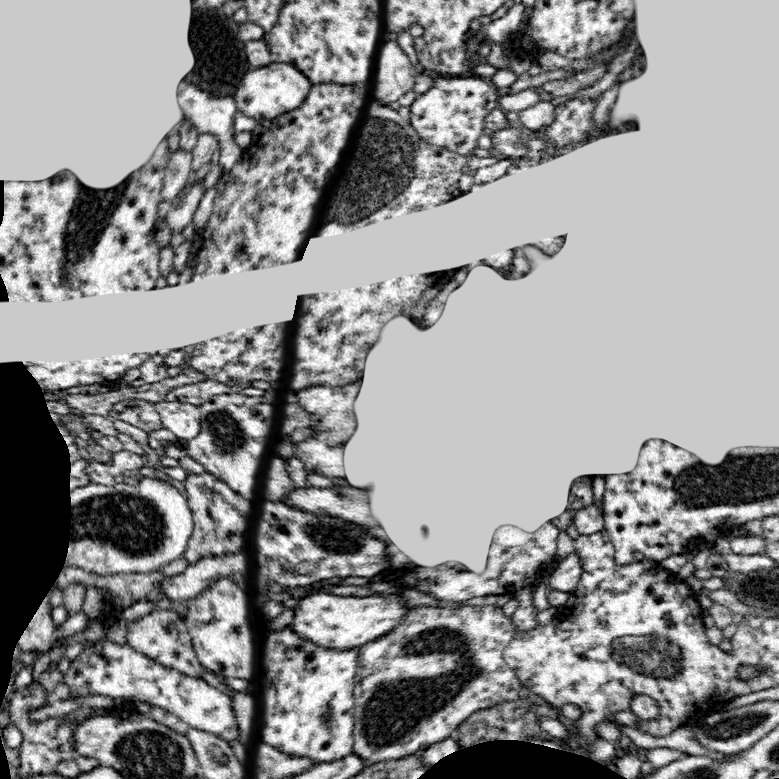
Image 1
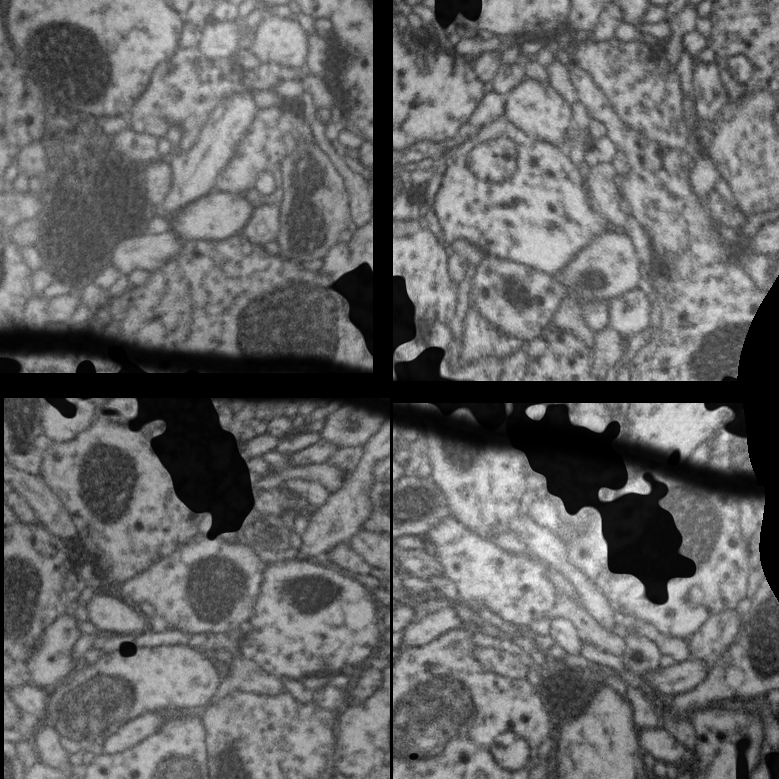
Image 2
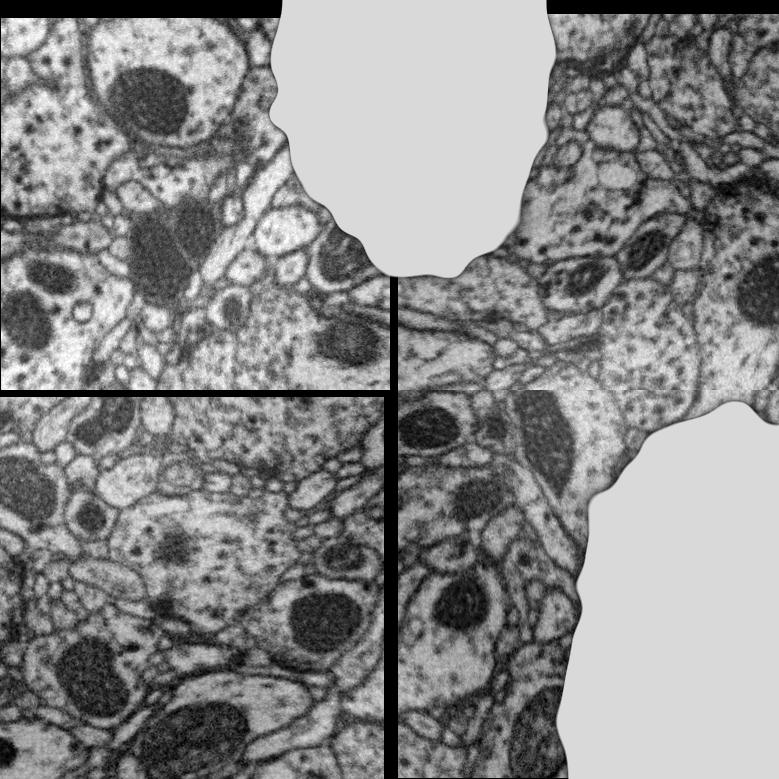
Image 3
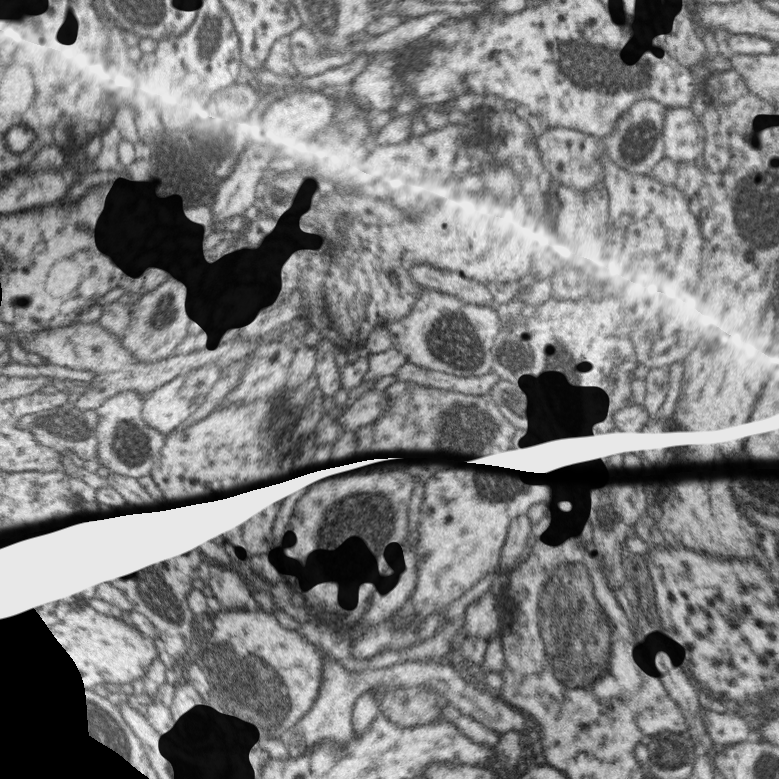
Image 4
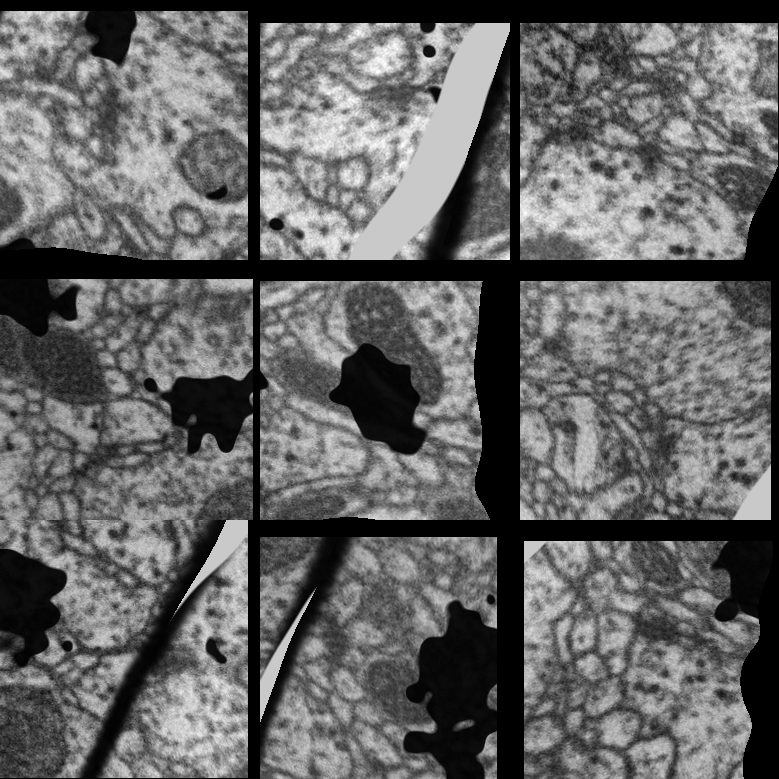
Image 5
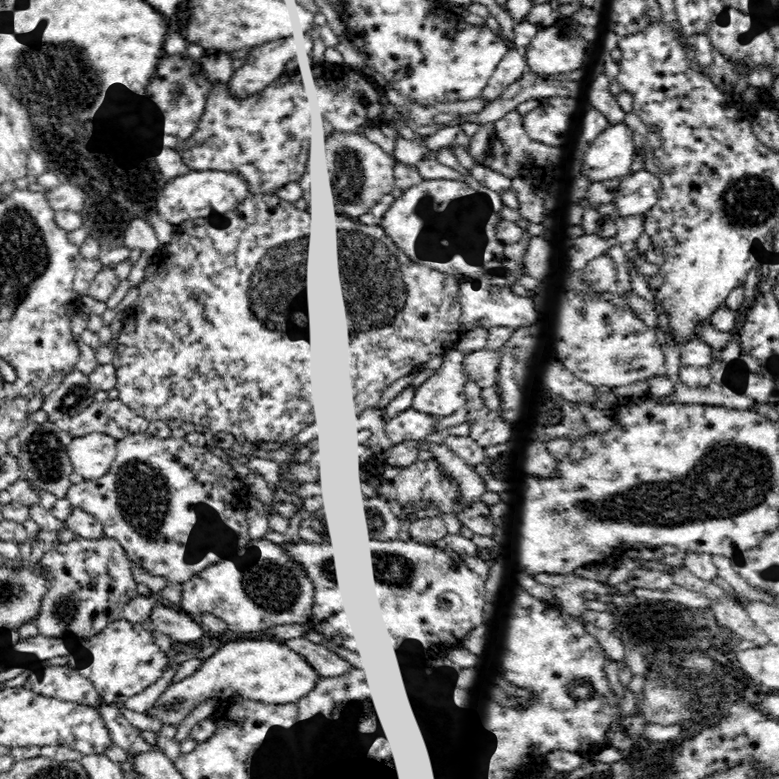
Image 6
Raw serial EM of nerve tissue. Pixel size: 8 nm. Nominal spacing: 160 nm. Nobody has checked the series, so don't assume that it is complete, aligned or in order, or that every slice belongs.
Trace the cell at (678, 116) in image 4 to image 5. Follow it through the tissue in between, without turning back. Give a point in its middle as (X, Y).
(620, 727)

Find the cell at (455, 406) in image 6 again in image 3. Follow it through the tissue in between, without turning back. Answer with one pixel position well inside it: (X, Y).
(431, 425)

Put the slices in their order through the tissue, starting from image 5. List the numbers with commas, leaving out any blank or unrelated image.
5, 1, 6, 2, 3, 4

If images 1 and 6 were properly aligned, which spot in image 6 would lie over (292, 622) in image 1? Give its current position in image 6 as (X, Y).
(236, 665)

